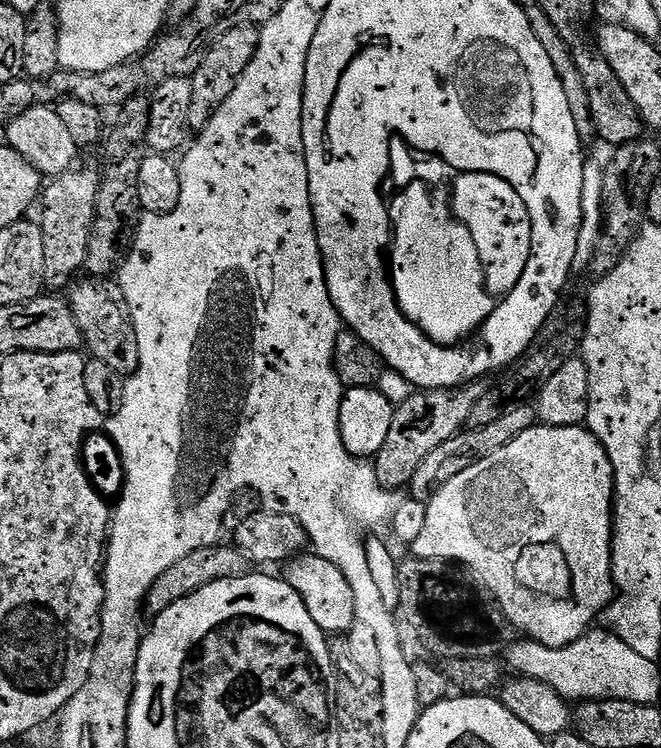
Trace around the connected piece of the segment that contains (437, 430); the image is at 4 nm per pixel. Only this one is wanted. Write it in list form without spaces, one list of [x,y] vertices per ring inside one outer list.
[[[484,382],[461,384],[459,388],[439,390],[416,390],[406,402],[395,405],[396,413],[390,422],[390,434],[382,442],[382,450],[374,457],[374,467],[378,482],[384,488],[407,489],[414,478],[414,470],[422,466],[422,458],[430,450],[438,450],[442,442],[454,438],[465,431],[470,410],[488,393],[489,385]]]

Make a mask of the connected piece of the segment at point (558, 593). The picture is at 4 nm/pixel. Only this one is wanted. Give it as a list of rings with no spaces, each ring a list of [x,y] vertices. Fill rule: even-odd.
[[[537,423],[536,427],[526,430],[526,434],[518,434],[514,442],[510,442],[502,450],[490,454],[490,458],[482,458],[474,466],[462,470],[450,482],[437,488],[427,501],[426,524],[418,540],[410,545],[410,552],[415,559],[435,562],[435,560],[457,560],[475,579],[480,580],[484,587],[498,603],[505,618],[517,633],[529,640],[537,640],[548,648],[565,648],[582,638],[585,632],[597,623],[598,617],[614,599],[612,583],[612,498],[616,494],[614,470],[610,466],[610,458],[598,442],[593,432],[584,426],[550,426]]]

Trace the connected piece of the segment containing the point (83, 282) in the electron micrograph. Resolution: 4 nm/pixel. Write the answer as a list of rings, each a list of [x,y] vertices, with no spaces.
[[[80,278],[71,285],[70,293],[71,292],[72,296],[70,295],[70,303],[72,306],[72,313],[74,314],[74,318],[78,318],[78,330],[82,330],[87,351],[92,351],[91,355],[95,357],[95,359],[106,362],[106,366],[111,366],[113,370],[118,370],[118,374],[120,376],[125,378],[133,376],[133,374],[138,370],[138,366],[140,365],[140,359],[138,358],[138,334],[132,325],[132,319],[130,318],[130,306],[126,302],[126,294],[122,294],[119,283],[117,283],[117,281],[112,278]]]

